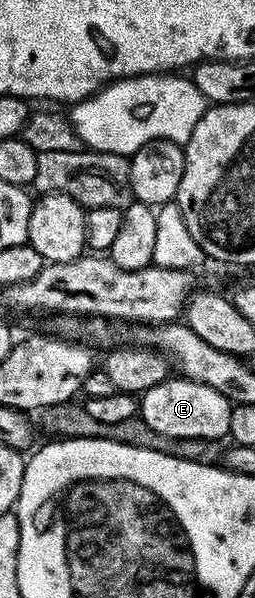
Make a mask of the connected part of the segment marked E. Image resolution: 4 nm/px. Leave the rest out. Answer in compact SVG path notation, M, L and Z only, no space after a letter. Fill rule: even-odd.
M183 376L169 377L167 382L160 382L150 388L138 402L138 414L154 432L171 438L207 438L220 440L228 434L230 412L233 403L222 392L206 384L191 382ZM223 436L223 437L222 437Z

